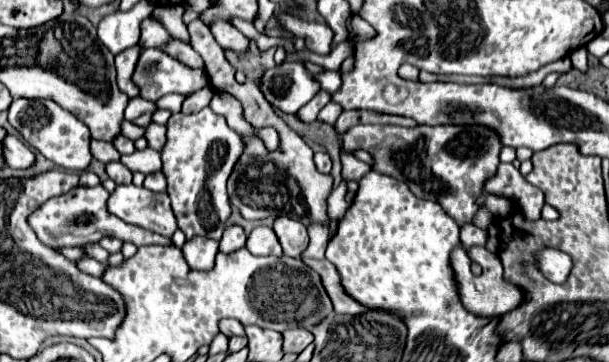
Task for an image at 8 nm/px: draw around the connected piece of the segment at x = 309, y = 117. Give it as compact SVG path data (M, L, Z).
M320 90L304 108L300 108L300 112L296 112L296 118L302 120L304 124L312 124L318 116L318 112L332 100L332 96L326 90Z

